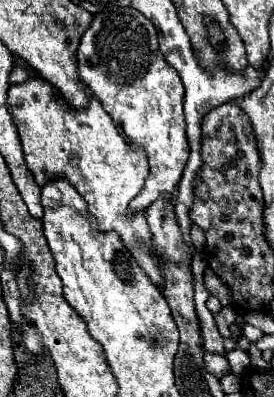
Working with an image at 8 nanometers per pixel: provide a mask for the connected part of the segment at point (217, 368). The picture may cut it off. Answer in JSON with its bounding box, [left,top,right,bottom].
[204,352,230,378]

